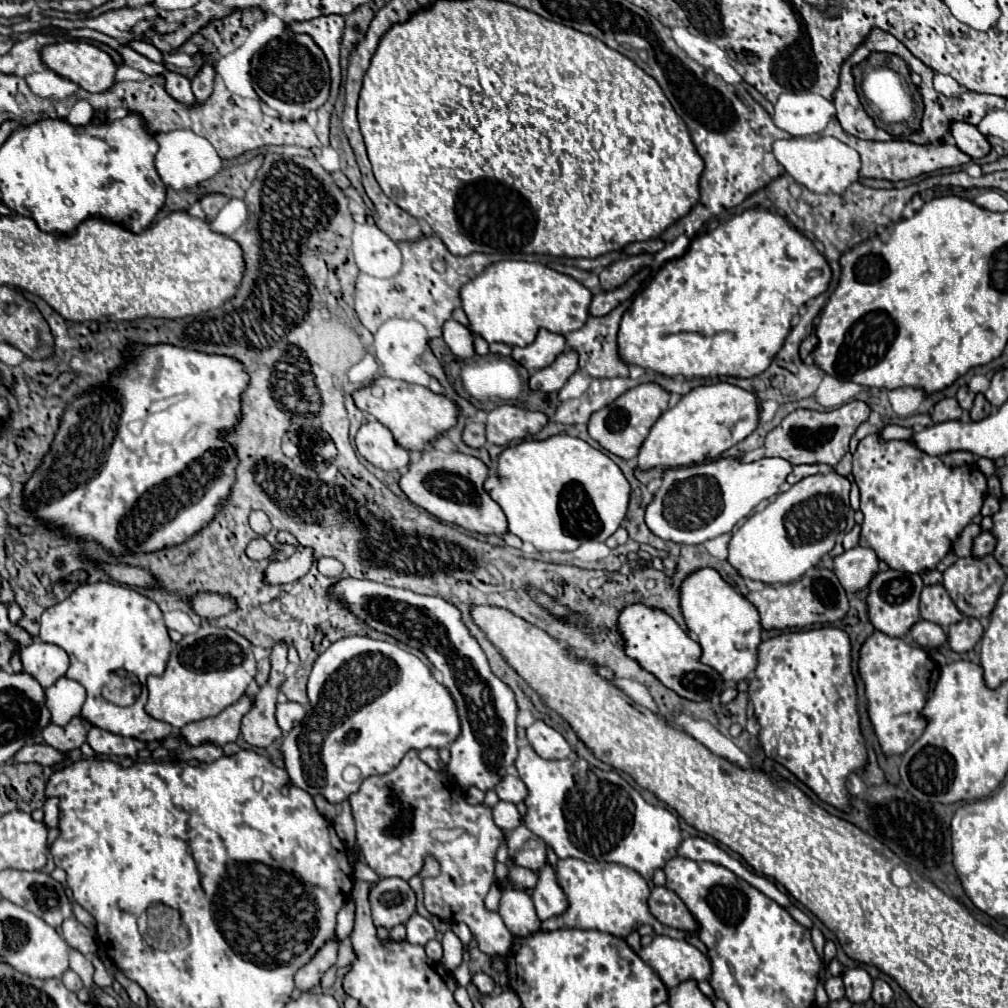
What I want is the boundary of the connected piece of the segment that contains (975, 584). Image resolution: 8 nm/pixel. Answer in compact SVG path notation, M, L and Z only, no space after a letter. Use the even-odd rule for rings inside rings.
M971 556L959 558L955 564L951 564L943 572L943 586L949 592L951 600L955 602L955 606L959 608L961 614L971 616L971 618L981 618L981 616L991 614L1003 584L1005 584L1005 572L993 556L985 556L985 558L979 558L979 560L975 560Z

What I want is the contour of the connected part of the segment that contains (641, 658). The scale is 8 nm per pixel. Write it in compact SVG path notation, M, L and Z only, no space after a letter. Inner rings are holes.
M631 604L621 608L617 616L617 630L623 638L623 650L643 670L651 672L663 686L673 690L677 696L693 702L717 702L725 688L723 678L709 666L699 662L701 648L691 640L681 626L663 610L655 610L645 604Z

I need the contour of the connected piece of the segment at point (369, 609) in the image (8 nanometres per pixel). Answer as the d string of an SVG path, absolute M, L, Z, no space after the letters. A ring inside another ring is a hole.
M341 580L331 588L331 592L365 624L421 650L433 662L443 678L441 684L447 686L449 694L455 698L461 722L461 734L449 746L451 760L447 772L463 788L475 786L483 792L495 790L495 786L507 776L507 768L513 768L519 752L515 730L517 704L511 688L489 670L483 650L463 626L459 610L439 596L415 594L411 590L391 588L371 580Z

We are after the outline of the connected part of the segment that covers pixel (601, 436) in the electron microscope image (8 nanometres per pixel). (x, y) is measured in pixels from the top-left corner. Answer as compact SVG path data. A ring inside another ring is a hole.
M639 384L633 390L629 390L627 394L619 396L611 406L605 406L603 410L595 412L589 418L589 424L587 424L589 436L595 442L599 442L599 446L609 450L611 454L615 454L623 460L631 460L637 456L651 426L667 410L667 402L669 402L669 394L659 384Z

